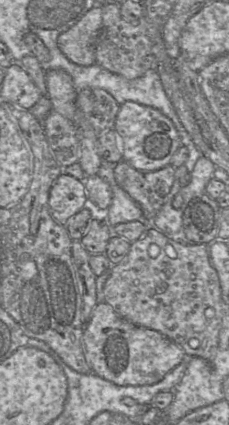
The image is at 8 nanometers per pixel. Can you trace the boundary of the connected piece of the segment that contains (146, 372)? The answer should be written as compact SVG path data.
M106 302L98 303L93 312L92 315L87 322L84 332L83 332L83 348L86 355L86 359L91 367L91 370L93 373L97 374L98 376L113 382L116 385L119 386L141 386L141 385L154 385L158 382L160 382L170 371L172 371L175 367L177 367L180 363L183 361L187 361L188 364L188 357L184 350L177 345L175 342L170 340L167 336L162 334L161 332L145 327L139 327L137 325L134 325L130 323L129 321L121 318L114 310L113 308L107 304Z

